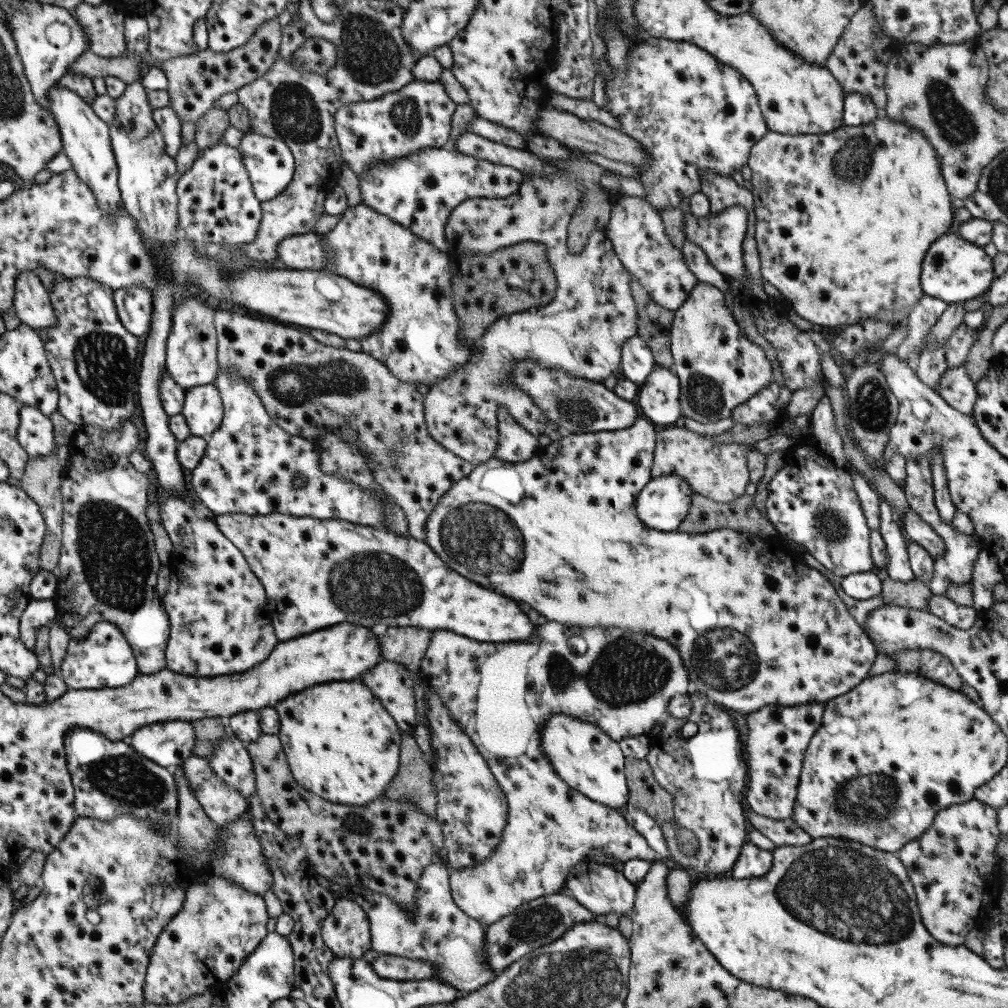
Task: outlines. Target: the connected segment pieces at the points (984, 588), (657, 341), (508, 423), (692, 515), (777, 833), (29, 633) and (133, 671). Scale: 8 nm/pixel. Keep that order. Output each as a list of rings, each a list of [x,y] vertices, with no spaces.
[[[980,549],[973,564],[971,572],[970,588],[972,592],[972,607],[976,611],[985,610],[993,606],[993,586],[1004,578],[999,572],[993,556],[989,556],[985,550]]]
[[[631,274],[629,287],[637,313],[635,334],[645,341],[657,365],[671,369],[673,358],[670,354],[669,336],[674,311],[655,304]]]
[[[496,408],[497,445],[493,458],[501,462],[521,462],[535,456],[539,449],[536,436],[513,421],[505,408]]]
[[[693,492],[691,501],[689,501],[689,512],[685,515],[683,522],[679,523],[676,531],[692,535],[722,528],[730,528],[742,533],[756,533],[762,535],[762,537],[778,538],[775,527],[754,507],[752,496],[743,494],[727,502],[715,502]]]
[[[748,807],[745,808],[745,818],[749,827],[771,840],[775,847],[805,846],[812,840],[791,818],[785,820],[765,818],[755,814]]]
[[[31,598],[21,612],[18,624],[18,635],[25,648],[33,651],[35,635],[41,626],[50,626],[57,616],[53,599],[35,600]]]
[[[107,622],[95,623],[81,639],[71,639],[67,643],[58,671],[66,688],[75,690],[123,687],[131,682],[137,673],[139,670],[137,670],[135,656],[127,640],[114,624]]]

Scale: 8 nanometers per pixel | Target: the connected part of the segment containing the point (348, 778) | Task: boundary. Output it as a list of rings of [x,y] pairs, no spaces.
[[[359,680],[315,684],[275,706],[281,741],[293,780],[330,803],[363,806],[384,793],[399,768],[401,731],[389,712]]]

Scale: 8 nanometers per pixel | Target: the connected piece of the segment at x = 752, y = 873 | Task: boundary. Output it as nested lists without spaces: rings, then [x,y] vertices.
[[[744,844],[739,856],[731,868],[731,877],[734,880],[758,877],[770,870],[772,854],[770,851],[760,850],[753,844]]]

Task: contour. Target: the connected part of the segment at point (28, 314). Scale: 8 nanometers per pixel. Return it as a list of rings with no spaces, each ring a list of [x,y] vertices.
[[[24,270],[13,280],[12,306],[20,322],[35,331],[53,326],[53,309],[48,294],[31,270]]]

